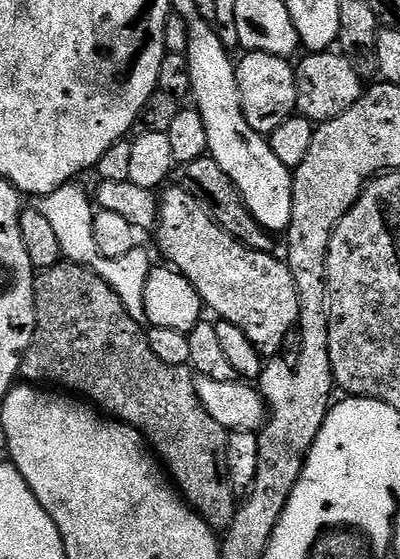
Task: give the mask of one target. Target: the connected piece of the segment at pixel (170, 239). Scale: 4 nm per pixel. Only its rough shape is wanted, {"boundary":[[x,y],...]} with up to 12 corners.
{"boundary":[[180,187],[158,248],[264,358],[298,323],[285,259],[246,248]]}

